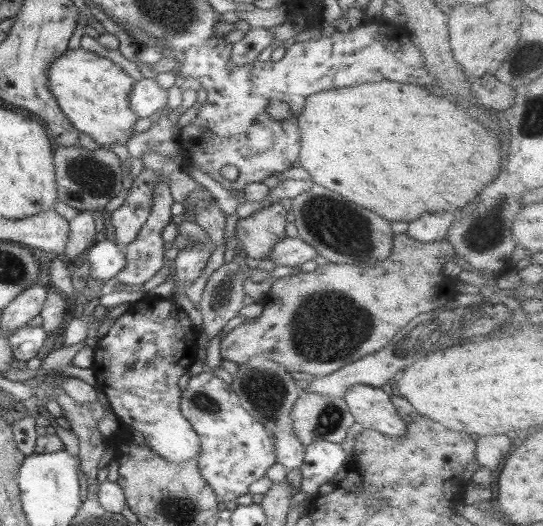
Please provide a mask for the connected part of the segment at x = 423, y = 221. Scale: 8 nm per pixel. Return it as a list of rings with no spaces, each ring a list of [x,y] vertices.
[[[457,212],[425,213],[407,224],[405,233],[421,243],[443,240],[447,228],[458,217]]]

